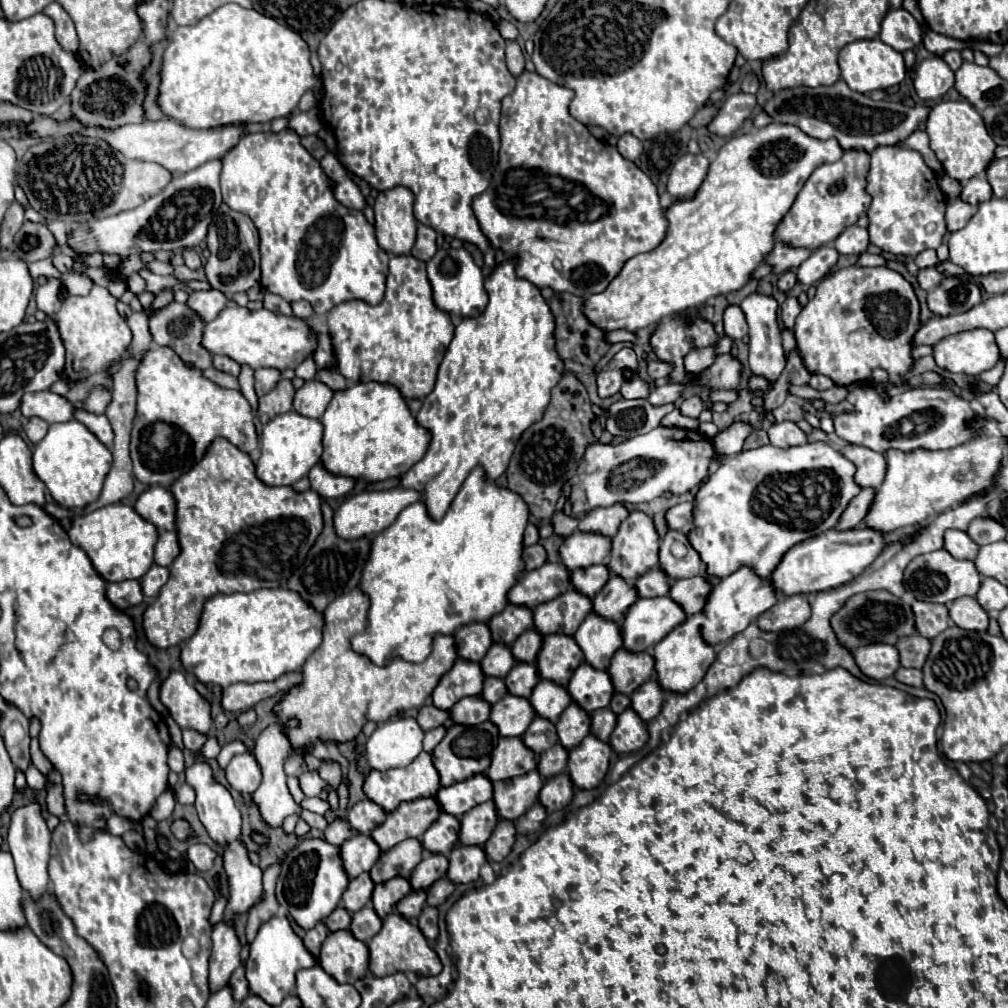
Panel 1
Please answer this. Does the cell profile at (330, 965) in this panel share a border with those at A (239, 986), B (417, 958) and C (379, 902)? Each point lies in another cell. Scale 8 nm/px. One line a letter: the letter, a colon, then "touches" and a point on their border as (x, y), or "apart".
A: apart
B: touches (368, 957)
C: apart

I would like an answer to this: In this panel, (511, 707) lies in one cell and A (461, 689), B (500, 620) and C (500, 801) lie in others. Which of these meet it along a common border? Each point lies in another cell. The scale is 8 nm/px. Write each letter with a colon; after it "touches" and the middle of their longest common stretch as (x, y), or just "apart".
A: apart
B: apart
C: apart

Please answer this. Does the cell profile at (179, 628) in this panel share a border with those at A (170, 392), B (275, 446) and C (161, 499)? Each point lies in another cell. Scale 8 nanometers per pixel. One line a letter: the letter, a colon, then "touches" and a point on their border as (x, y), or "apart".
A: touches (205, 452)
B: touches (264, 482)
C: touches (175, 506)

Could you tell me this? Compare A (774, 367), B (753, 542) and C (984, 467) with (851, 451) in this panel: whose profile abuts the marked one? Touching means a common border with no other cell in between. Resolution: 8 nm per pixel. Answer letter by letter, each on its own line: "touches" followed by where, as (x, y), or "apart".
A: apart
B: touches (854, 469)
C: touches (884, 474)

